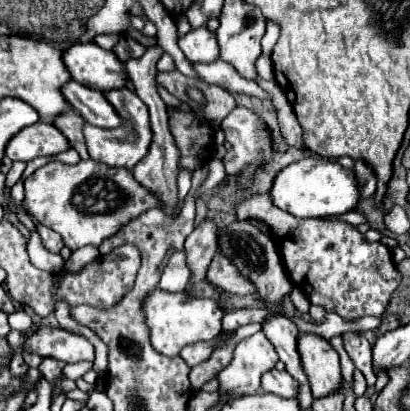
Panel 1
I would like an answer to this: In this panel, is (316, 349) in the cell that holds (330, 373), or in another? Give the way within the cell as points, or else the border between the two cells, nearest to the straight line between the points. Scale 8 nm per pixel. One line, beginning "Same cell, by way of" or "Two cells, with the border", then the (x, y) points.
Same cell, by way of (321, 361)

